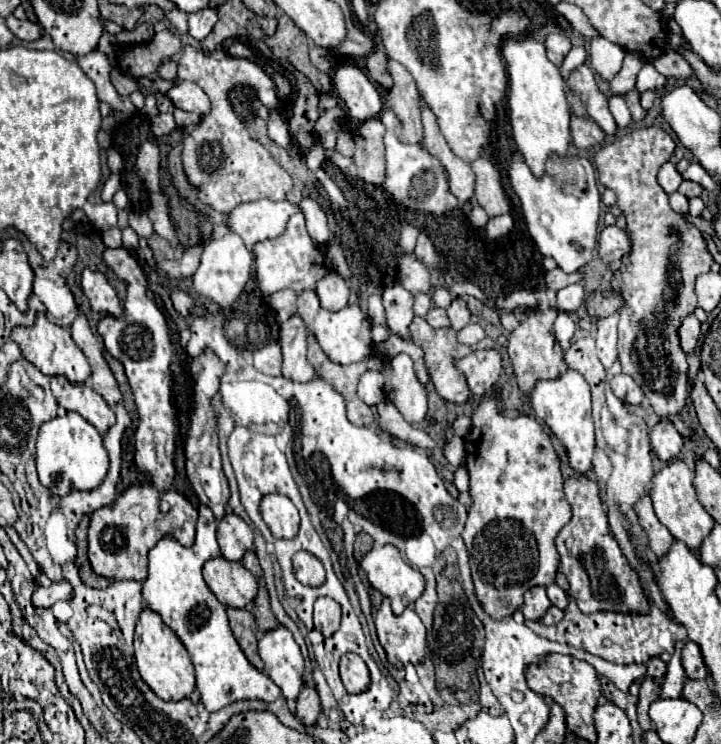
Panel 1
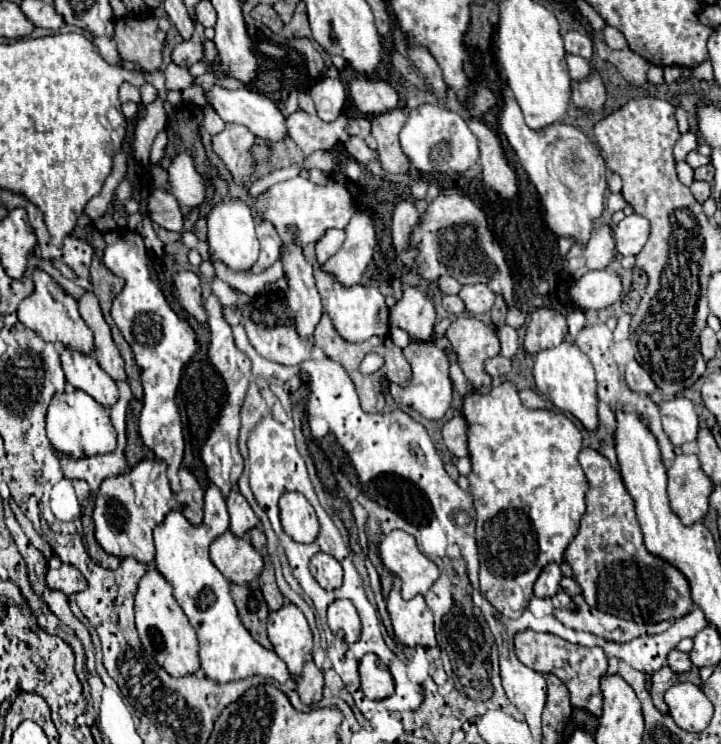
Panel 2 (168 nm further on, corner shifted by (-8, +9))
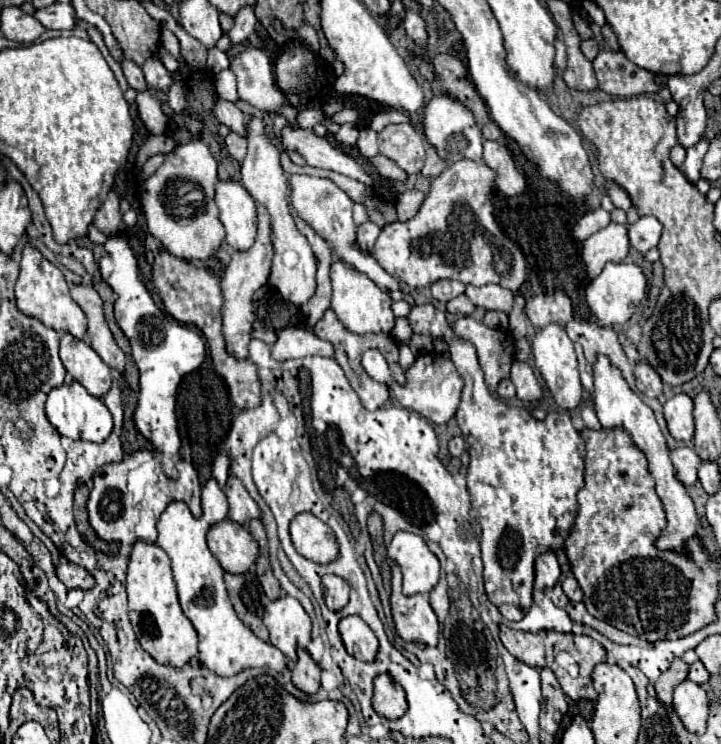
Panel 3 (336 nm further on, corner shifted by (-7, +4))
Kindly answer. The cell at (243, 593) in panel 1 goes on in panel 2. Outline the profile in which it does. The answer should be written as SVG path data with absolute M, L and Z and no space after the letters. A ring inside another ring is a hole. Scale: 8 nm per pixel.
M225 531L209 545L209 551L213 565L231 583L247 585L263 569L263 557L251 545L249 537L235 537L231 531Z

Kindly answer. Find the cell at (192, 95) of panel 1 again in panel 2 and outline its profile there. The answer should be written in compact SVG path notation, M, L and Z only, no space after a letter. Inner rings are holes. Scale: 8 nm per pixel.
M213 85L205 95L211 99L213 109L219 113L219 117L221 117L225 123L241 123L241 125L245 125L253 135L265 137L265 139L269 139L269 141L285 141L285 139L289 139L287 117L281 113L281 109L279 109L269 97L265 97L265 95L261 95L261 93L247 91L247 89L229 91L229 89L223 89L223 87L219 87L219 85Z

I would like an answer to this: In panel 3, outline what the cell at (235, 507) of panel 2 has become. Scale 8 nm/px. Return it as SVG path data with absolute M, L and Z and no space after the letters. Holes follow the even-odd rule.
M230 476L226 482L226 498L230 504L230 512L228 518L236 524L248 524L254 518L260 518L260 510L256 506L256 502L250 498L250 494L246 492L246 488L242 486L242 482L238 482L238 478Z

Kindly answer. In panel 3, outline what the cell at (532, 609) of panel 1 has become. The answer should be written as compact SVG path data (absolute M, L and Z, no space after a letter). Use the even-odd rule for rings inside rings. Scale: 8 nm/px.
M546 552L536 558L536 590L552 590L560 580L560 564L554 552Z

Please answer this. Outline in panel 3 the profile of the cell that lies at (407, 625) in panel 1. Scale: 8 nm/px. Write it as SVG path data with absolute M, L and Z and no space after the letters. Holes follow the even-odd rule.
M392 562L392 596L390 596L392 616L396 632L404 642L422 642L436 646L438 642L438 620L426 596L402 594L402 574L400 568Z

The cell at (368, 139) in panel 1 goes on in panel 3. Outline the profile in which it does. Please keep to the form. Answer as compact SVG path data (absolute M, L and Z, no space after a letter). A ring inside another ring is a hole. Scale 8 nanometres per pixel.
M388 124L378 134L380 154L394 160L408 176L416 176L426 158L422 134L410 124Z

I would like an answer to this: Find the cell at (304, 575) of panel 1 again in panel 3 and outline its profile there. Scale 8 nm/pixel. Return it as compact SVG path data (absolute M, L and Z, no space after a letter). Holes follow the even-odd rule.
M326 574L322 578L322 586L324 586L324 600L326 600L326 606L330 610L340 610L342 606L346 606L348 602L348 584L336 576L336 574Z

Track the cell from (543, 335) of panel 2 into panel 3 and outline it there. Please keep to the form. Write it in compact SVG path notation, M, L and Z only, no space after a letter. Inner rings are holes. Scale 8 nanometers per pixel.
M554 292L552 296L534 296L526 302L526 316L536 330L548 324L564 326L572 320L572 302L564 292Z

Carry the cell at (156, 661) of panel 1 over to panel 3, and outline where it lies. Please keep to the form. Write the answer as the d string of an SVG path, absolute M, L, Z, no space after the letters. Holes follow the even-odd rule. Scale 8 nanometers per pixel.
M136 542L130 554L126 588L128 588L130 622L142 648L158 664L170 668L182 668L184 664L188 664L198 654L198 634L178 604L176 584L170 570L170 558L166 556L166 552L156 544Z

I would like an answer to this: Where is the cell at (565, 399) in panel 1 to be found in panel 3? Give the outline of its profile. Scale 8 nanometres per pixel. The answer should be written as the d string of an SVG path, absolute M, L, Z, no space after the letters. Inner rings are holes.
M550 324L542 330L536 332L534 342L532 342L532 354L534 354L534 362L536 368L546 384L546 388L550 390L554 402L564 408L564 410L574 410L580 406L582 402L582 382L580 382L580 374L578 374L578 360L576 360L576 352L574 352L574 344L568 338L566 330L558 324Z

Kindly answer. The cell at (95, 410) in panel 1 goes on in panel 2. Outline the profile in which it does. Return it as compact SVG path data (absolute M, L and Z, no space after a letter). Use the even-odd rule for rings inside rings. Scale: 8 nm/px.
M67 349L61 353L63 371L67 383L75 389L89 393L103 407L111 407L117 401L117 383L99 367L93 355L79 353L75 349Z

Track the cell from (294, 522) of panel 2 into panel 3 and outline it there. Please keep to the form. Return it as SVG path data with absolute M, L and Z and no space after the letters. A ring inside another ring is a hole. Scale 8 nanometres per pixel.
M310 512L294 516L290 524L290 538L298 554L318 564L332 562L338 556L338 544L334 542L334 532L320 518Z

